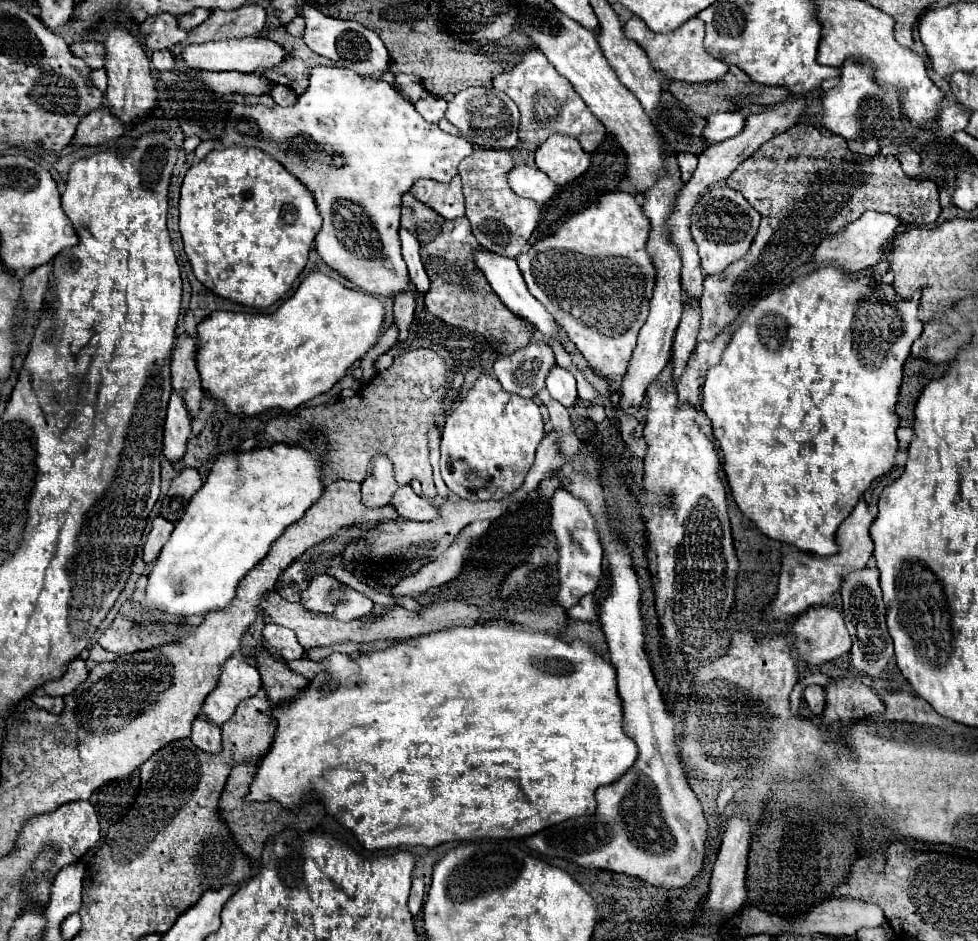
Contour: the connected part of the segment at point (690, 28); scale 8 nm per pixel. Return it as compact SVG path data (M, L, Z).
M633 16L627 24L625 24L625 36L635 40L649 56L651 64L655 66L655 70L661 70L665 74L665 78L669 80L683 80L683 82L709 82L709 80L719 80L723 78L723 74L727 74L729 64L723 60L717 60L715 56L707 54L705 46L703 46L703 38L705 38L705 26L701 18L691 18L687 20L683 26L679 26L677 30L669 32L669 34L655 34L653 30L647 28L647 24Z

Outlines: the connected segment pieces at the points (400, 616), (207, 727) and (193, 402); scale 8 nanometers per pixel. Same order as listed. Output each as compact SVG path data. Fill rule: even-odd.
M269 592L263 600L261 600L261 610L263 614L267 614L269 618L273 618L273 622L291 628L297 634L297 640L303 648L313 648L313 646L331 646L331 644L345 644L345 642L373 642L373 640L381 640L381 638L415 638L415 636L423 636L423 634L431 634L431 632L439 632L439 630L447 630L447 628L459 628L459 626L481 626L481 624L489 624L493 620L491 614L481 612L477 606L467 604L465 600L445 600L445 602L435 602L431 606L423 606L421 612L411 612L407 608L395 606L391 612L381 614L379 618L355 618L351 622L339 622L327 614L315 614L305 610L301 604L291 604L285 598L281 598L277 592Z
M197 716L193 720L191 742L205 752L219 752L221 750L221 728L215 726L213 722L207 722L207 718Z
M189 334L177 336L177 346L173 350L171 362L173 388L185 392L185 404L191 416L197 414L199 402L203 398L201 376L197 370L197 344Z

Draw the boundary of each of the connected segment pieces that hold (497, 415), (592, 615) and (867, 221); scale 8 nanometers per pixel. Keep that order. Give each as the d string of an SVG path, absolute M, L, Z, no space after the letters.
M479 376L473 388L467 392L467 396L447 416L447 422L441 434L441 476L447 488L455 492L459 498L471 500L471 502L501 500L523 484L525 474L533 466L535 450L539 442L543 440L543 436L545 436L545 430L543 430L541 410L533 400L505 392L499 386L497 378Z
M587 594L579 600L577 606L573 606L571 610L567 610L567 616L573 620L583 620L583 622L595 622L597 620L597 610L595 610L595 602L593 596Z
M867 210L859 220L847 224L843 230L827 236L815 250L815 256L813 260L815 262L839 262L845 270L849 272L857 272L857 270L863 270L867 266L873 266L877 264L885 252L889 250L891 246L891 238L895 234L895 230L901 226L901 220L895 218L893 214L887 214L887 212L873 212L873 210Z

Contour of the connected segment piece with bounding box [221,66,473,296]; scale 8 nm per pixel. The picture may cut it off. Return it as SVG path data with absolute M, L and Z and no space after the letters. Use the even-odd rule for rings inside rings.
M315 66L311 70L311 76L309 76L309 86L305 90L303 96L299 96L297 104L293 106L279 106L275 104L273 108L267 108L267 106L239 106L239 104L231 104L231 110L227 114L227 126L223 128L223 138L221 138L221 144L227 148L227 146L233 146L233 144L241 144L241 146L257 146L261 150L265 150L267 154L271 154L277 162L281 162L283 166L287 166L287 170L291 170L299 180L303 180L307 184L307 188L315 194L315 202L317 202L317 210L319 214L323 216L323 228L319 230L317 238L315 238L315 244L317 244L317 252L319 256L323 258L323 262L327 266L331 266L333 270L337 270L341 276L349 278L351 282L355 282L359 288L363 288L365 292L369 294L383 294L383 296L393 296L395 292L407 288L409 284L409 276L407 276L407 266L403 262L403 256L401 256L401 246L399 246L399 202L403 198L403 194L421 178L431 178L431 180L437 180L437 182L449 182L455 174L457 174L457 166L459 162L473 154L473 146L471 142L467 142L463 136L453 136L453 134L447 134L443 132L437 124L429 124L423 120L423 116L415 110L415 106L405 100L399 90L385 82L383 78L363 78L343 66Z

